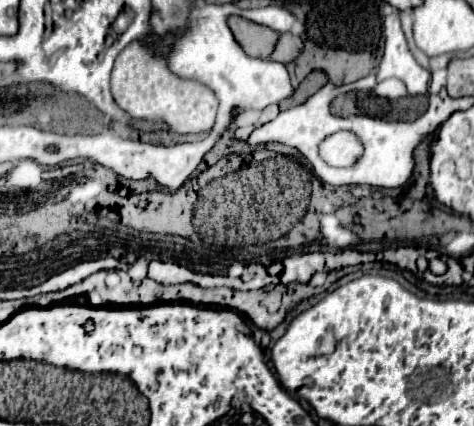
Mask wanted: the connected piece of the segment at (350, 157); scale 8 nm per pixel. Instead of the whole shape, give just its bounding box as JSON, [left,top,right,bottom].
[319,130,363,168]

